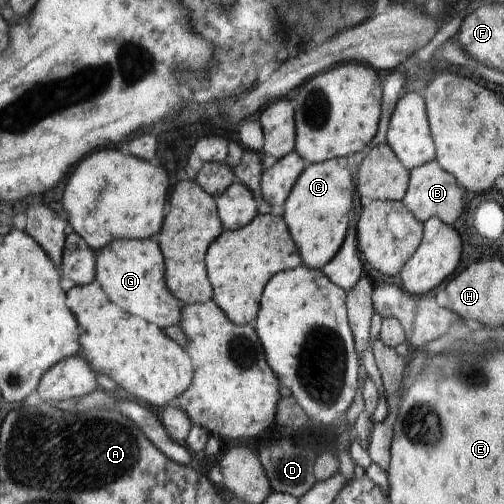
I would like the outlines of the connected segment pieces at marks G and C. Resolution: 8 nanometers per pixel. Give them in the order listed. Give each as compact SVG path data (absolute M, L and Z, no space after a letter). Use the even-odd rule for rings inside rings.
M114 240L96 252L95 280L118 308L150 321L158 328L180 325L185 305L169 291L165 281L165 262L158 243L152 240Z
M335 158L312 163L294 183L280 212L288 226L288 232L308 268L321 270L342 248L348 234L348 212L352 206L352 190L355 186L347 158Z

